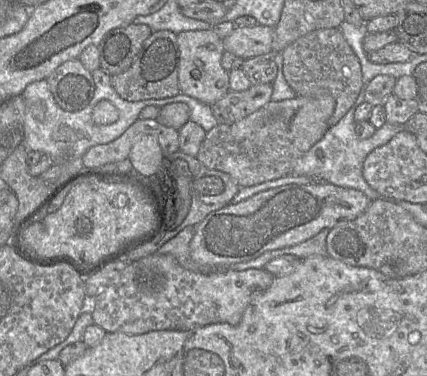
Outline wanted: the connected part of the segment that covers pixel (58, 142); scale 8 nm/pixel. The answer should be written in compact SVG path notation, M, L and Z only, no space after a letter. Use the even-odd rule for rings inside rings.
M101 68L92 71L91 75L95 83L94 96L89 105L80 111L69 112L63 110L56 103L46 79L28 84L21 94L25 101L24 137L22 144L27 151L38 151L49 156L52 163L61 168L61 174L57 183L43 201L70 178L80 172L84 172L83 156L89 148L110 143L120 137L138 119L139 113L147 106L162 108L167 104L182 102L187 104L190 109L190 120L199 124L206 132L218 124L211 106L183 93L163 99L131 102L118 95L111 84L111 76ZM101 100L111 102L118 109L119 117L113 124L97 125L92 121L93 108Z

